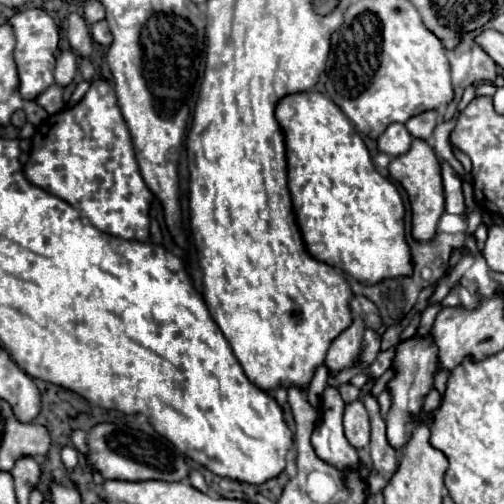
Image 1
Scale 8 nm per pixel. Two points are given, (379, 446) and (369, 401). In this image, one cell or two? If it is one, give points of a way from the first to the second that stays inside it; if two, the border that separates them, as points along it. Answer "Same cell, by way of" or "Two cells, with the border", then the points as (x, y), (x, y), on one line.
Same cell, by way of (378, 424)

